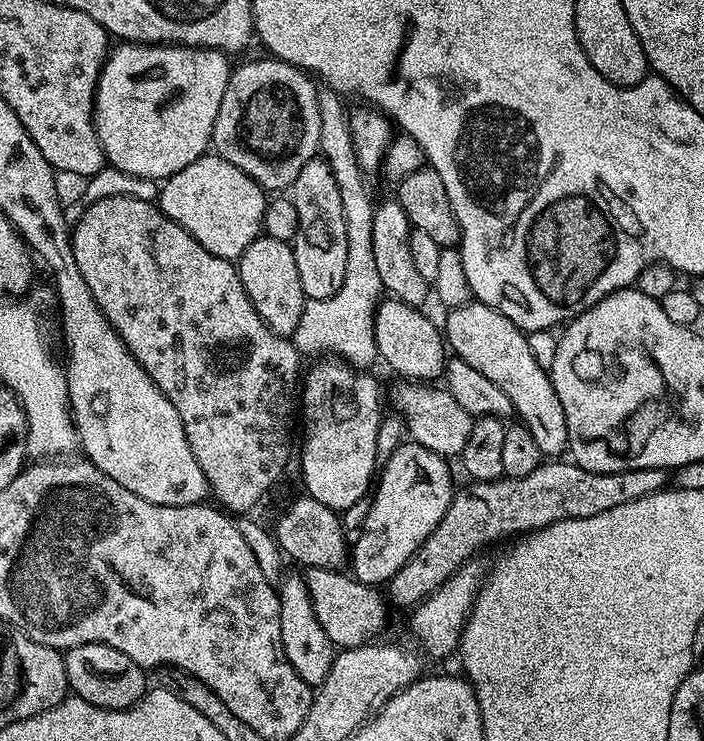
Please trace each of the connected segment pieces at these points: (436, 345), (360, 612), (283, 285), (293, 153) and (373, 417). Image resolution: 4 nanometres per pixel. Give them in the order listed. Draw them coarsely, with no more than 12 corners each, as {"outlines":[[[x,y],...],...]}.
{"outlines":[[[395,298],[376,305],[376,351],[397,377],[441,375],[441,329]],[[335,568],[303,573],[314,614],[340,650],[373,643],[389,608]],[[257,236],[240,255],[262,322],[291,337],[306,303],[291,243]],[[231,69],[211,147],[284,190],[317,155],[313,77]],[[303,373],[303,491],[344,514],[378,472],[380,384]]]}

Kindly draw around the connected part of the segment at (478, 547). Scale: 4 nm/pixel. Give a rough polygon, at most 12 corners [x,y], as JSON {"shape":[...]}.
{"shape":[[541,462],[459,489],[388,581],[411,609],[475,552],[661,491],[662,468]]}

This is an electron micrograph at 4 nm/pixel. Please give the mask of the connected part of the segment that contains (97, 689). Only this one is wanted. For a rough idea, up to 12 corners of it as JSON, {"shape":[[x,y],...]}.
{"shape":[[102,642],[67,649],[71,695],[111,712],[150,688],[134,658]]}

